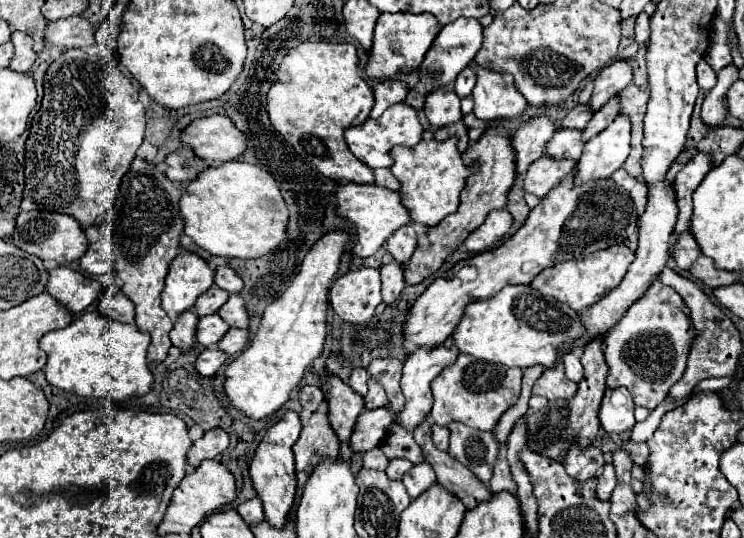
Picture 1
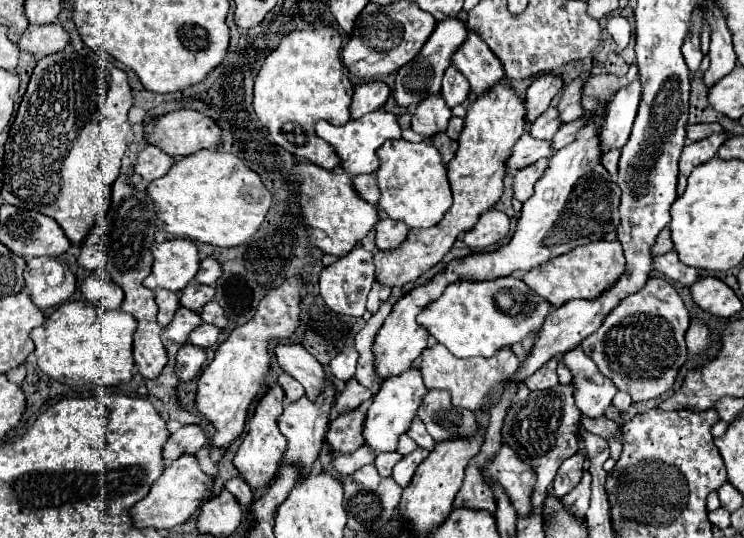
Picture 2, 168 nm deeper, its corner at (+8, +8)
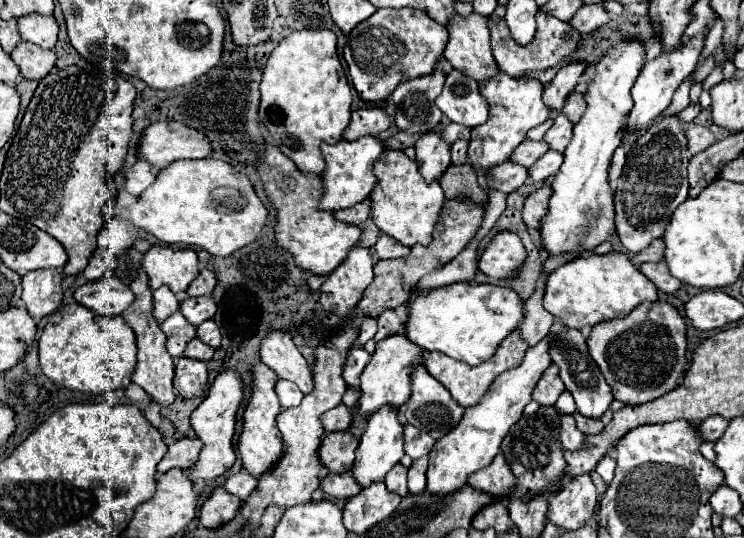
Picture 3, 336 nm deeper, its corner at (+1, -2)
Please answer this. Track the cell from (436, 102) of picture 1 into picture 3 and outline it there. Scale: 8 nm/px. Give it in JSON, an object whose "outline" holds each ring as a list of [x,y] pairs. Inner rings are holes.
{"outline":[[[427,132],[417,140],[415,150],[417,150],[417,166],[425,182],[439,182],[445,168],[451,164],[449,156],[449,144],[437,134],[437,132]]]}

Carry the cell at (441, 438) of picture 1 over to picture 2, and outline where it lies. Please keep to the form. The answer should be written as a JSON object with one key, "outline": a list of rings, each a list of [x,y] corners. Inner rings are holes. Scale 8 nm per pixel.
{"outline":[[[414,418],[414,420],[412,420],[412,424],[410,424],[410,428],[408,428],[406,434],[410,434],[410,438],[412,438],[414,442],[418,442],[420,448],[434,450],[434,446],[436,446],[434,438],[430,438],[430,434],[426,432],[426,426],[424,426],[424,422],[422,422],[420,418]]]}

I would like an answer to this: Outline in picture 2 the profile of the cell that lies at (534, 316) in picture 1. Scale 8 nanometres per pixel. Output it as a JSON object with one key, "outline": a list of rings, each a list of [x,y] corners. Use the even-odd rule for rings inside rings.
{"outline":[[[506,276],[484,282],[456,282],[448,286],[436,302],[420,312],[418,322],[458,358],[490,358],[494,352],[510,348],[528,336],[538,336],[550,310],[550,302],[540,294],[534,294],[524,280]]]}

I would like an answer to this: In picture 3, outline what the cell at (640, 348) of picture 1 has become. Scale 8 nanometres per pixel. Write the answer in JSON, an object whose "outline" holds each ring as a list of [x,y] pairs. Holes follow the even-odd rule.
{"outline":[[[643,302],[621,320],[593,326],[587,338],[589,354],[623,404],[645,404],[673,390],[685,368],[685,318],[667,302]]]}

